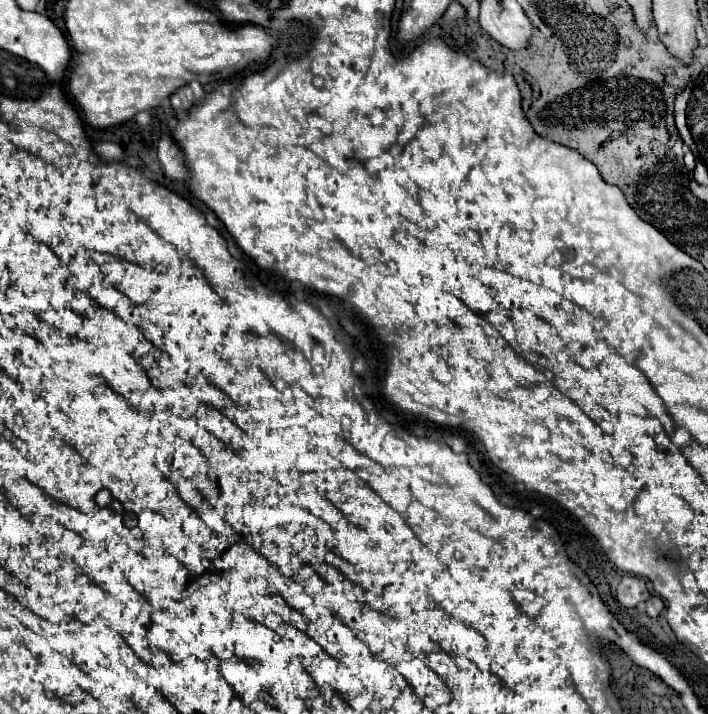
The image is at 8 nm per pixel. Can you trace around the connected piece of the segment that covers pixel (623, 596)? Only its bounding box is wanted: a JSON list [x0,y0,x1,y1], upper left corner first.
[617,575,651,607]

